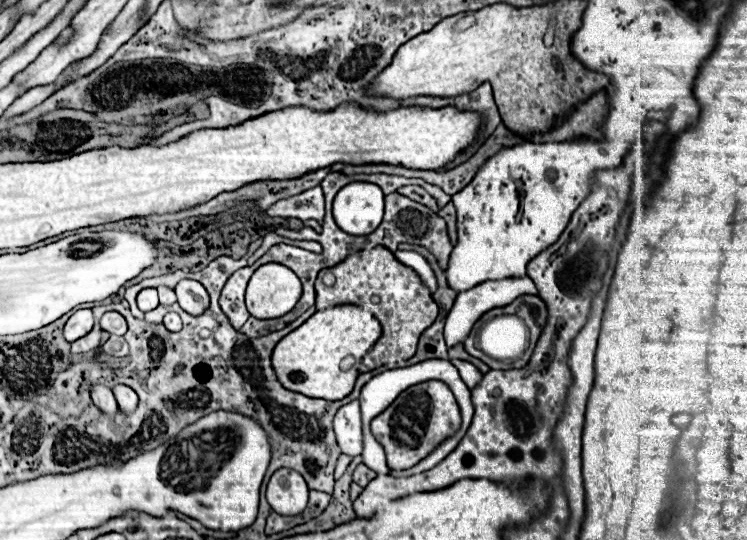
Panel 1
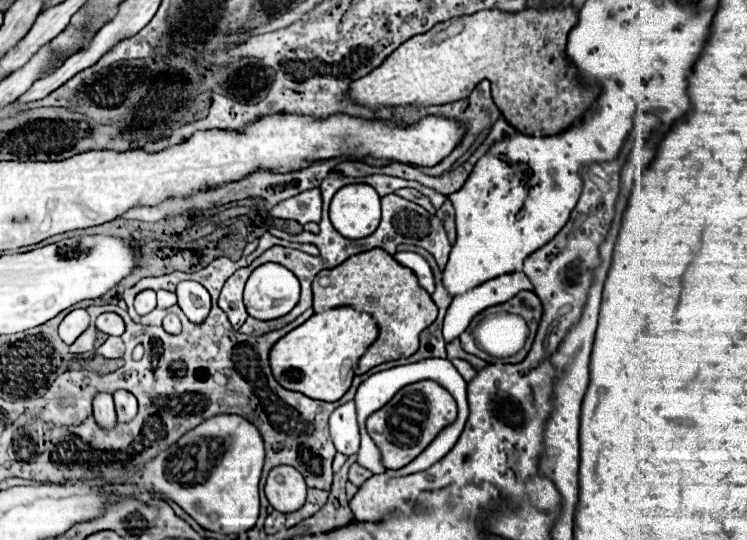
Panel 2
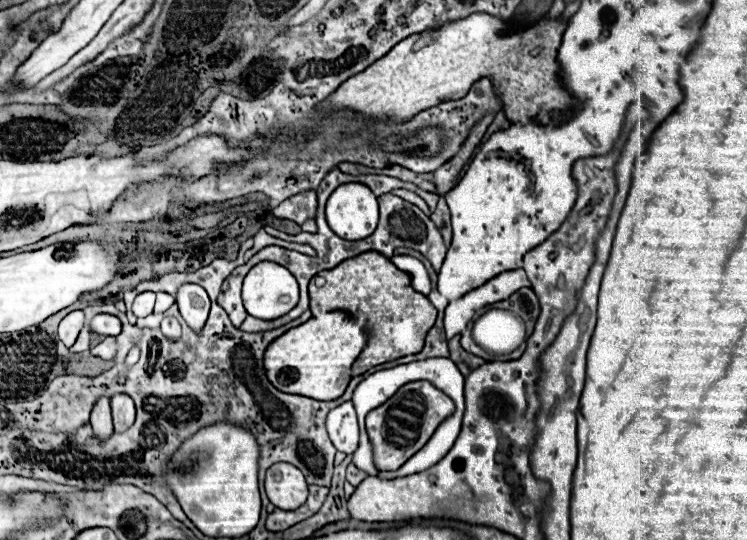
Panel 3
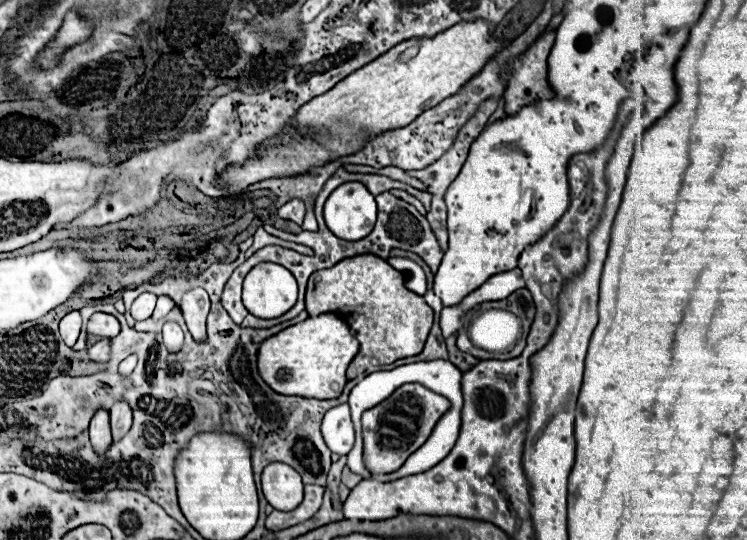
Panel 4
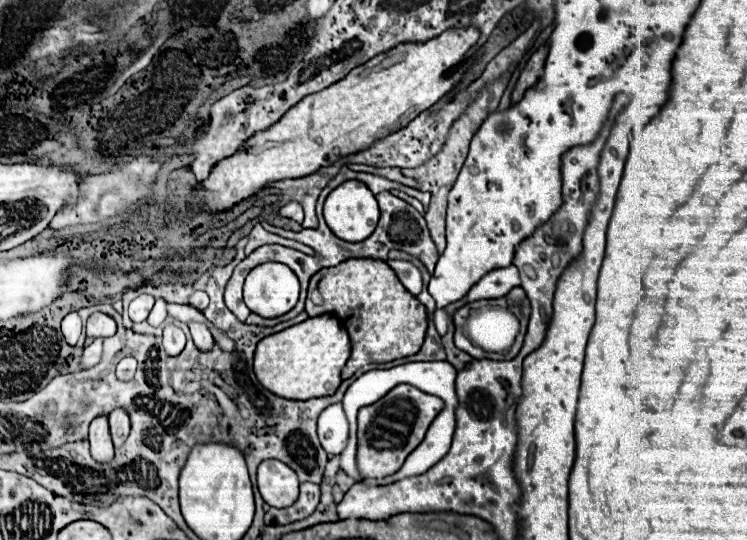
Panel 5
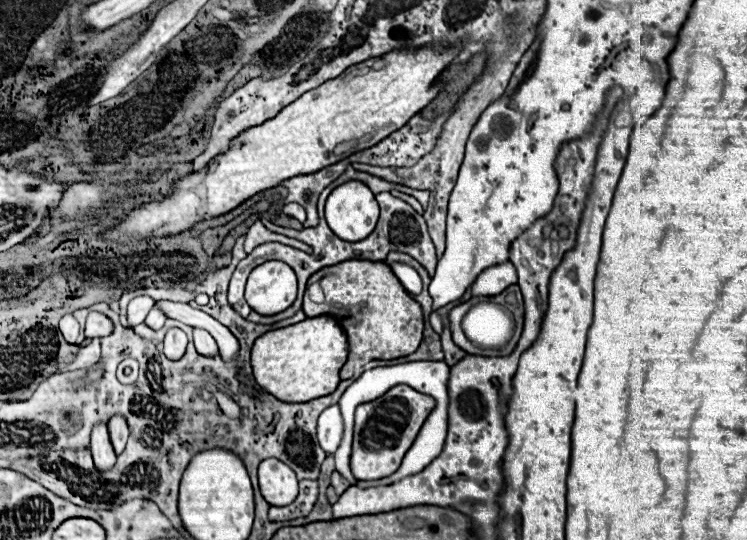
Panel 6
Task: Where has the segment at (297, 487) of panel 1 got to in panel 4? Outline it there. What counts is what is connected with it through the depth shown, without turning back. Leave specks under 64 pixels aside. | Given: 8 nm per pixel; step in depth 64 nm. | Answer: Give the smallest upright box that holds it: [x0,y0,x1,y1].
[262,462,304,510]

